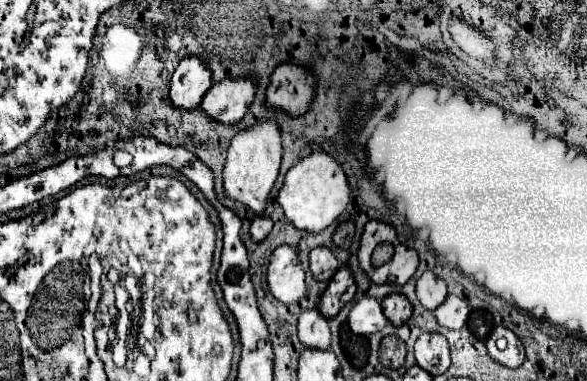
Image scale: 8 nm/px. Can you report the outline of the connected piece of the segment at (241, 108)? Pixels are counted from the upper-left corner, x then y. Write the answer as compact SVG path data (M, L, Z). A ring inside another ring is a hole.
M227 79L215 83L201 101L201 111L223 125L235 125L247 113L255 95L255 81Z

